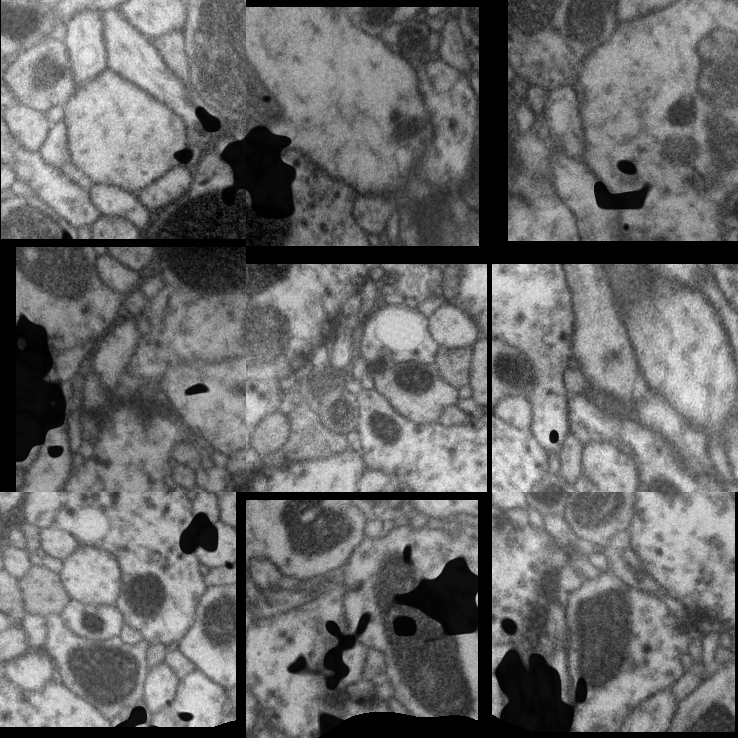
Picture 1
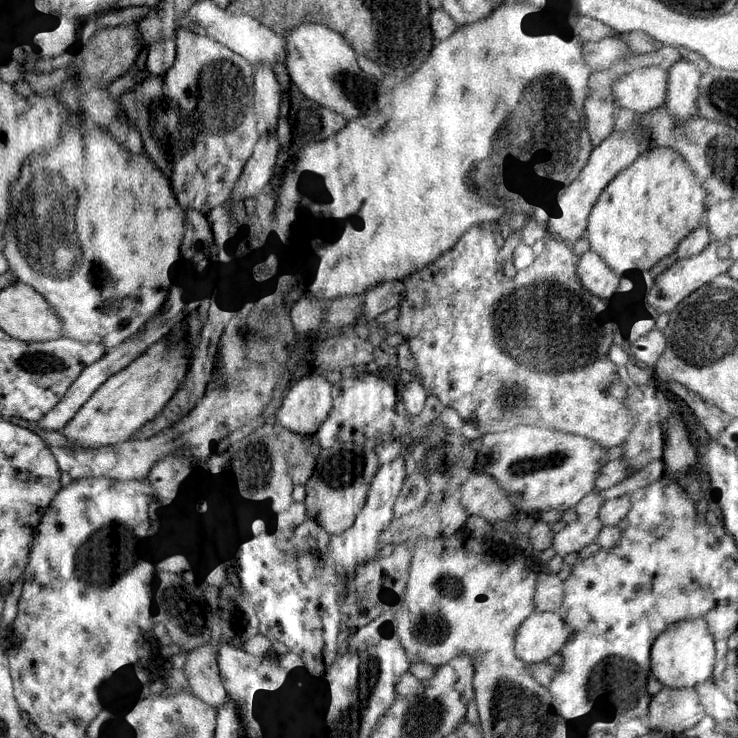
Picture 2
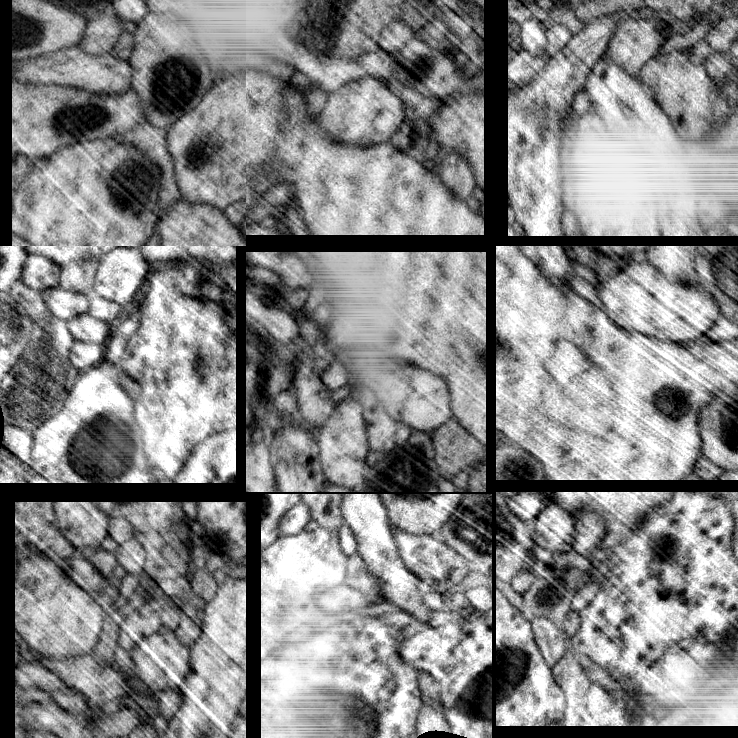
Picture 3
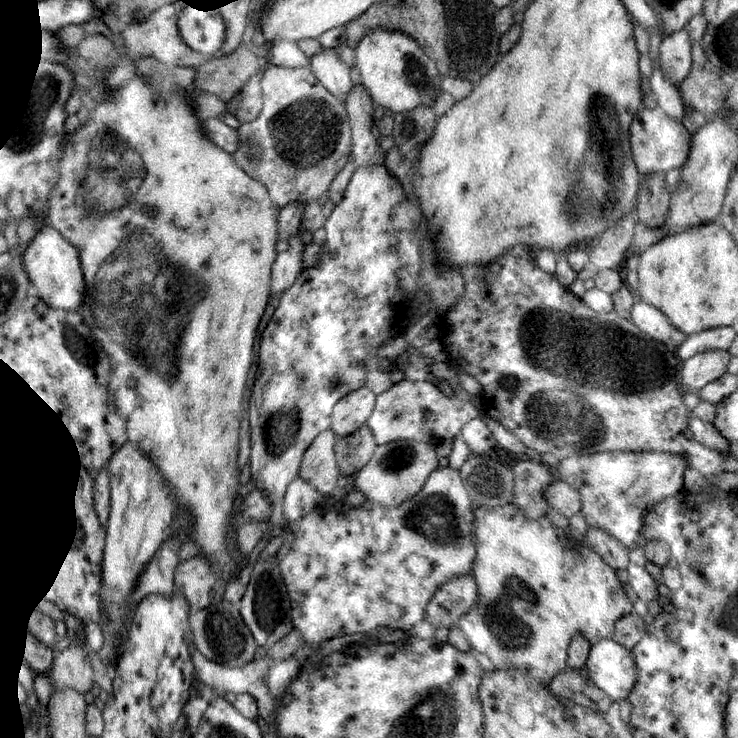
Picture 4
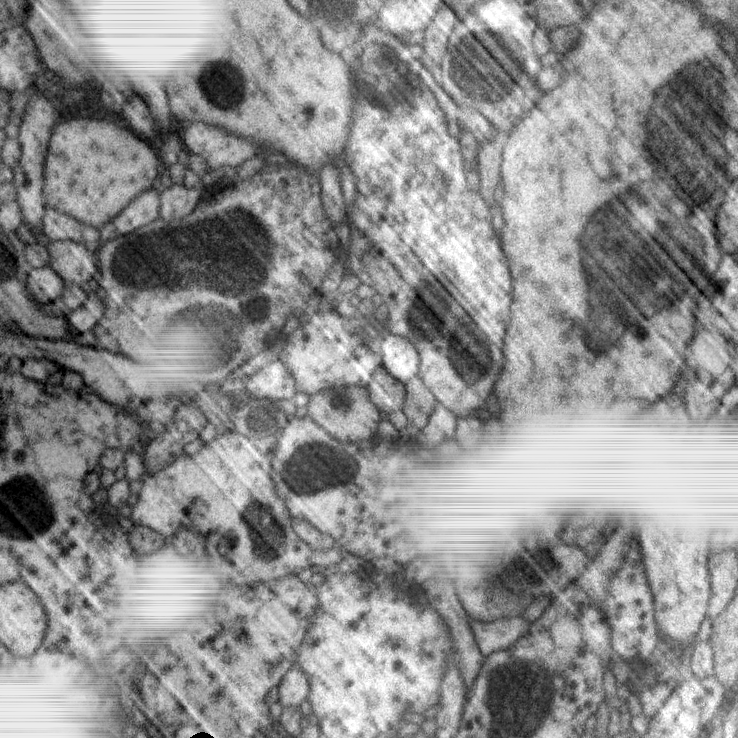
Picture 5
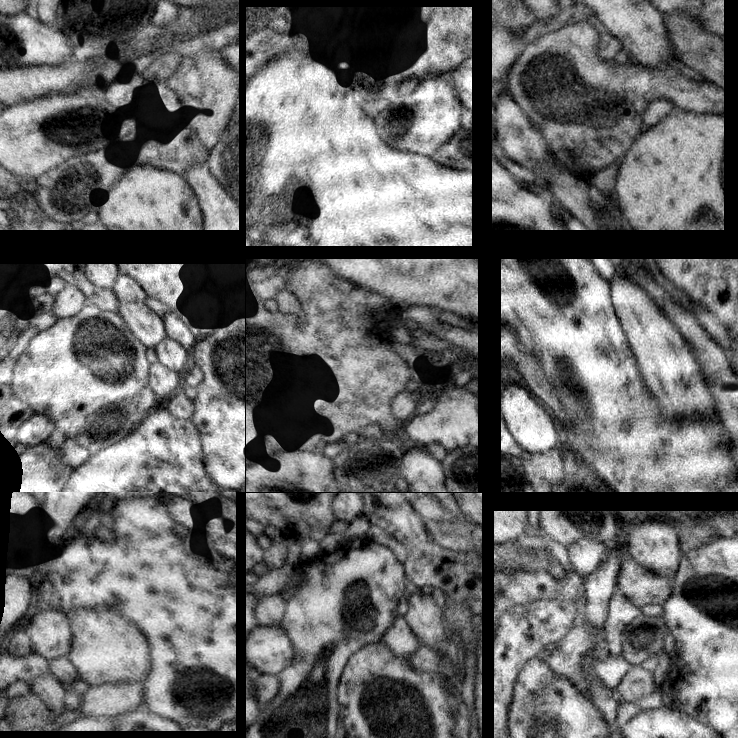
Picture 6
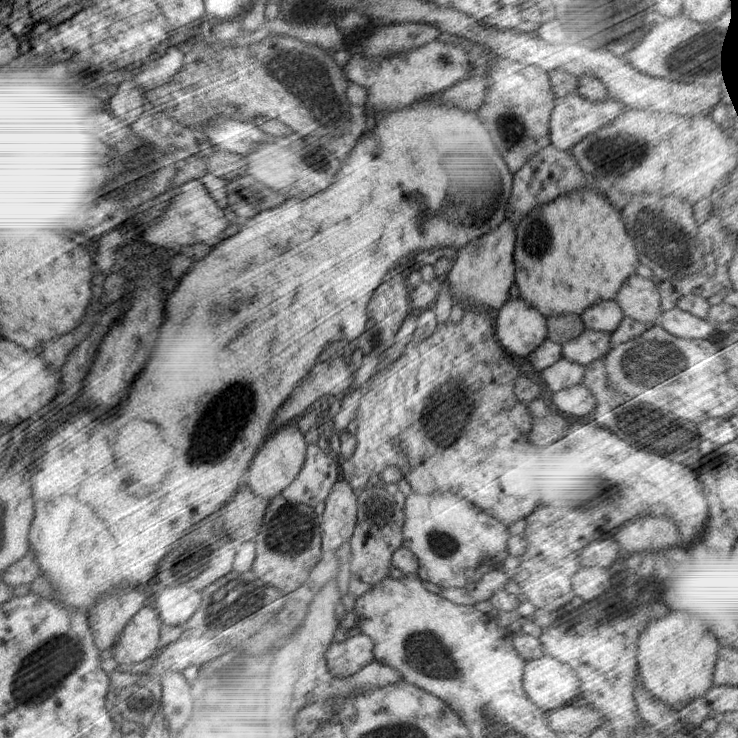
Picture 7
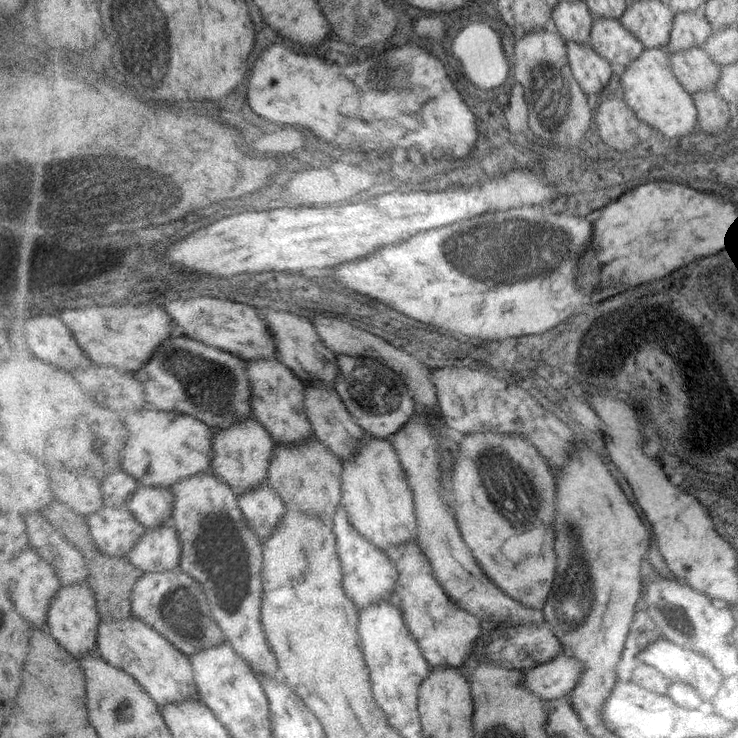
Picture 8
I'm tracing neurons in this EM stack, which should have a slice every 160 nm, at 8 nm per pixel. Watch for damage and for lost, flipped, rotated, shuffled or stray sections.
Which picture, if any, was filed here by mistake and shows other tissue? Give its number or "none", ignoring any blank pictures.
8

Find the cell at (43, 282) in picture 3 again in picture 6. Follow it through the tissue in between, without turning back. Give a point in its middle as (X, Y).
(127, 290)

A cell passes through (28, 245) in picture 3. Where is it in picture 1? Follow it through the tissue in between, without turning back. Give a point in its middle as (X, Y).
(31, 128)

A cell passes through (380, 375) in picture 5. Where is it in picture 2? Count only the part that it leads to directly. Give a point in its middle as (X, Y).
(302, 454)

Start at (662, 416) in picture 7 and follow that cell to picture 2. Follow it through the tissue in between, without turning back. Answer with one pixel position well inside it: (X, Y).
(713, 420)

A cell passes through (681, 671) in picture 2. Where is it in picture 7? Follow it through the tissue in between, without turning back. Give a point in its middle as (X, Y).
(677, 652)

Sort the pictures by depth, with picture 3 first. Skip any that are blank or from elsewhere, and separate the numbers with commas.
3, 7, 6, 2, 1, 4, 5

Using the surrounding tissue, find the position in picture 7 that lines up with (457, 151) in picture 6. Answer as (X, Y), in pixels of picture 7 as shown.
(256, 189)

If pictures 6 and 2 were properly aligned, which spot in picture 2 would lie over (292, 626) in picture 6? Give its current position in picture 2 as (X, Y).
(525, 617)

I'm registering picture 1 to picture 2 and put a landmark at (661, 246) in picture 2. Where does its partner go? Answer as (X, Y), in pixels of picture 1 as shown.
(94, 158)

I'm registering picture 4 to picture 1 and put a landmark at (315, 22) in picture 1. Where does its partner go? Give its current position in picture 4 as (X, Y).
(495, 96)

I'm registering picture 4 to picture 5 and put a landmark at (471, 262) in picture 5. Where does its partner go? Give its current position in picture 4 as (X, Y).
(305, 317)

